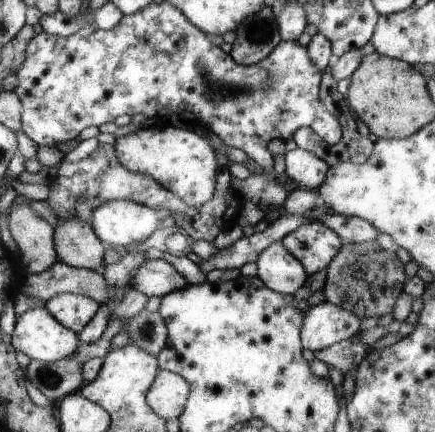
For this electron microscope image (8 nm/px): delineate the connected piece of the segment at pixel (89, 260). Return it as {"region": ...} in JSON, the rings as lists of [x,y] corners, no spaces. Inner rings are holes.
{"region":[[[56,215],[54,240],[57,244],[58,261],[71,267],[86,268],[91,271],[104,270],[102,240],[94,228],[86,221],[75,215]]]}

